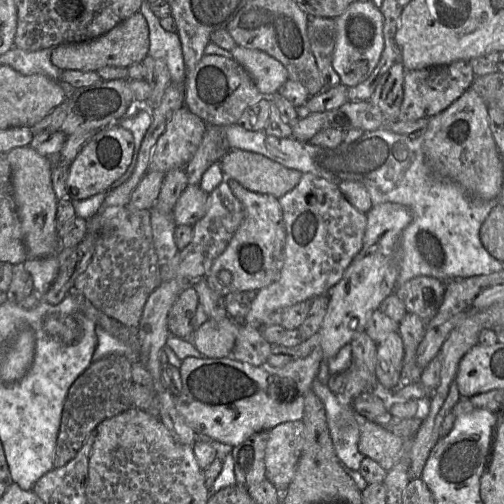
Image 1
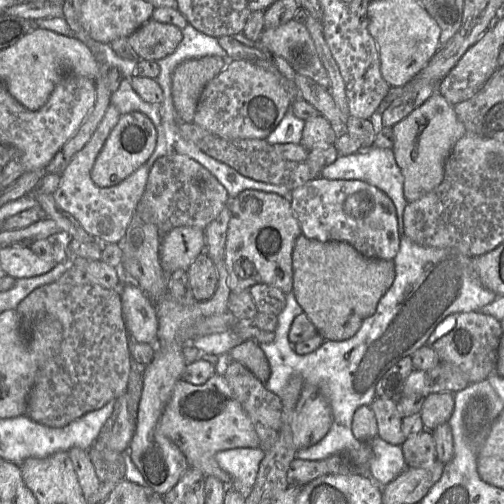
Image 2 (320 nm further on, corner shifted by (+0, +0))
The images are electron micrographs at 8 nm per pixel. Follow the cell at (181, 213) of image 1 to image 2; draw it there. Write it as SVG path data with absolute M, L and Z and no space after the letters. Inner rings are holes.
M179 226L162 237L160 263L168 275L178 269L186 271L205 250L203 230L193 226Z

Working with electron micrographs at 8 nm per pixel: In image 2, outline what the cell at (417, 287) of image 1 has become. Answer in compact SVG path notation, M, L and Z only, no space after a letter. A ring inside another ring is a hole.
M472 311L456 315L454 327L441 336L434 345L428 346L434 349L440 360L458 367L471 384L486 380L495 371L502 335L500 322L493 316Z

